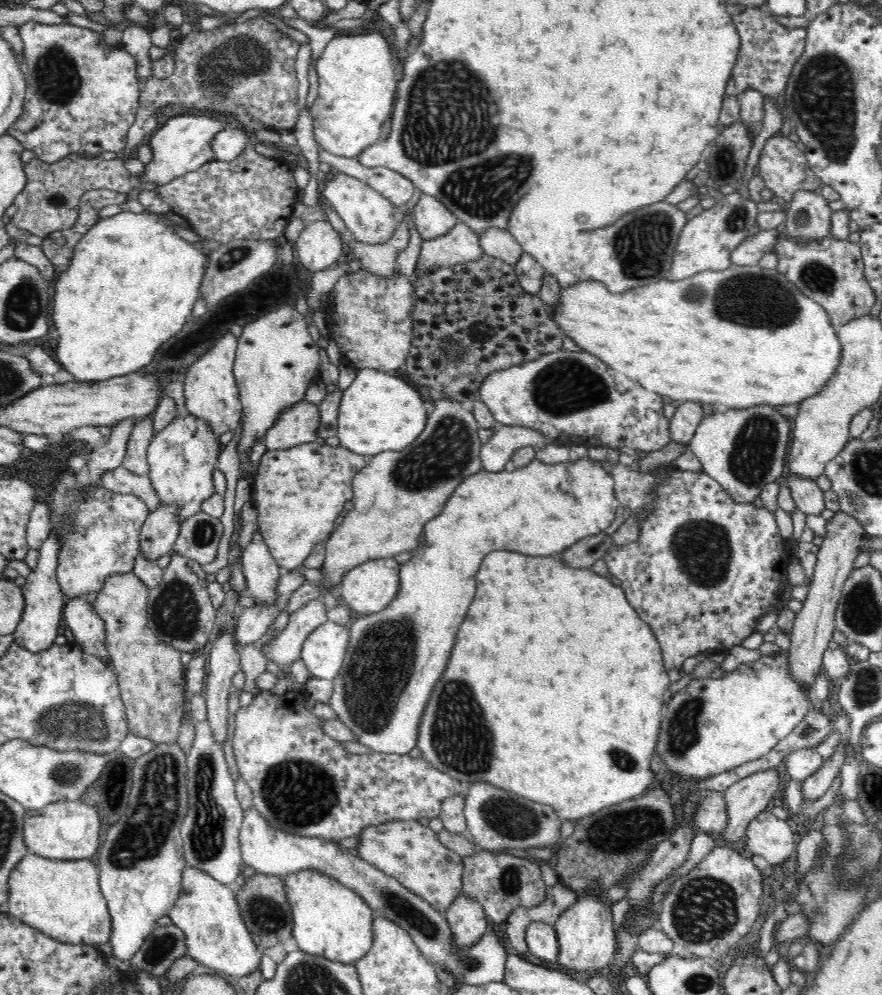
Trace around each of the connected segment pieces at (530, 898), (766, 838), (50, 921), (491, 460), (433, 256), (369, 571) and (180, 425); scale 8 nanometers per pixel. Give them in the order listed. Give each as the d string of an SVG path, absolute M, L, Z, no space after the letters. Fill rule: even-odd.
M477 850L473 856L463 859L463 892L471 896L484 909L485 915L496 924L504 924L512 910L525 906L534 908L546 898L546 884L542 879L542 870L536 861L514 857L503 853Z
M765 810L748 826L745 848L765 858L769 866L780 868L778 865L796 856L798 838L793 831L788 821L779 820Z
M29 853L12 870L5 902L7 912L54 940L108 948L111 918L100 889L98 868L91 859L54 860Z
M505 424L498 425L492 431L490 440L481 442L480 459L485 471L490 473L501 472L501 470L509 468L510 458L518 448L524 448L524 446L546 448L549 443L555 442L532 429L506 426Z
M461 220L444 233L444 236L423 241L417 264L417 274L432 272L436 268L450 268L456 264L478 262L485 252L478 236Z
M384 557L376 560L366 560L362 564L356 564L356 568L350 568L340 576L340 589L343 600L348 607L360 615L381 612L394 600L399 588L399 563L396 559Z
M177 414L164 426L154 432L150 446L148 446L148 459L150 473L149 480L156 489L161 504L175 504L180 523L184 518L190 518L202 512L202 502L216 494L213 473L220 454L220 436L212 432L211 425L203 417L193 414Z

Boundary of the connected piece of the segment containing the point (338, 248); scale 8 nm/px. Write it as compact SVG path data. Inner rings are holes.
M316 220L316 222L305 222L305 229L298 235L293 246L295 258L303 268L311 270L312 273L326 270L334 266L336 262L344 260L348 255L343 239L336 232L330 221Z

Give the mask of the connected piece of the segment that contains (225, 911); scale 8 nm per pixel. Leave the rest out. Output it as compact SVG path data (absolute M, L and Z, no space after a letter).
M184 864L181 874L181 891L177 893L176 900L173 901L172 908L168 910L168 916L181 934L184 935L185 944L187 945L187 954L197 963L212 968L217 974L226 974L234 979L242 978L252 974L254 970L260 968L263 952L258 952L256 946L257 938L253 932L248 930L245 920L242 918L241 910L236 897L234 896L234 885L224 885L206 872L202 872L188 864Z

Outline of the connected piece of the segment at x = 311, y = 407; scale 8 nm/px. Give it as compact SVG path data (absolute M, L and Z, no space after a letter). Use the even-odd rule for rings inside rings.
M306 400L278 414L265 436L266 448L292 448L316 440L320 426L319 407Z

